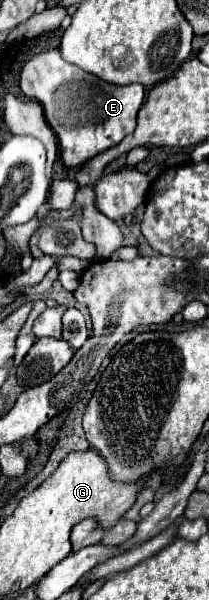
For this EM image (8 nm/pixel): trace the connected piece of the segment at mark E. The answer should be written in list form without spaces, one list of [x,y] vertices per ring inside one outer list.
[[[58,49],[38,53],[22,67],[20,91],[24,97],[42,103],[48,125],[52,127],[52,131],[58,139],[60,159],[64,161],[66,167],[78,167],[78,165],[90,161],[92,157],[96,157],[98,153],[118,145],[126,135],[130,135],[136,129],[136,115],[144,103],[140,99],[140,83],[132,83],[126,87],[104,83],[100,77],[94,77],[94,75],[70,65],[68,61],[64,61]]]

